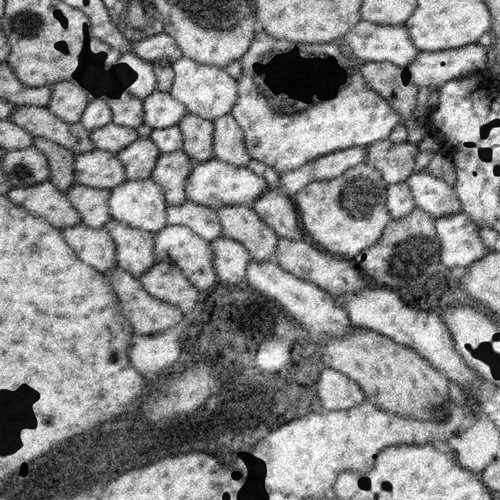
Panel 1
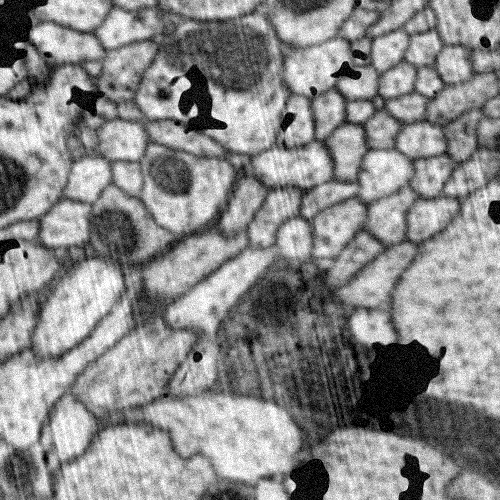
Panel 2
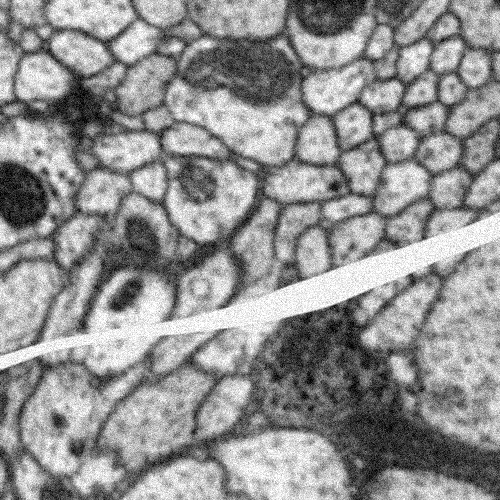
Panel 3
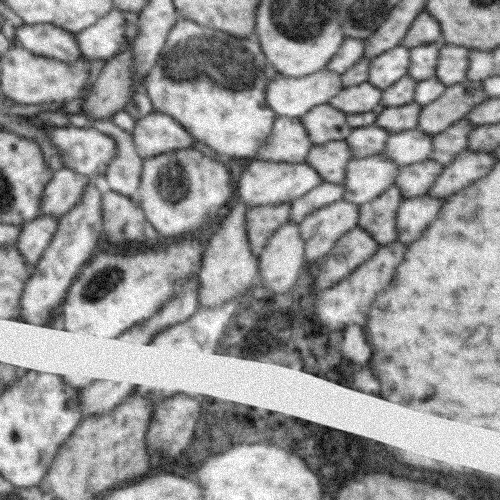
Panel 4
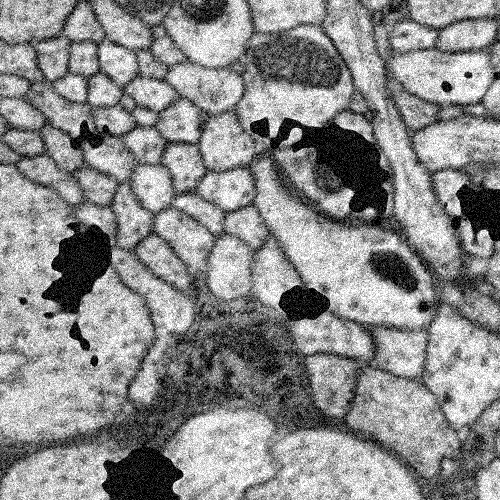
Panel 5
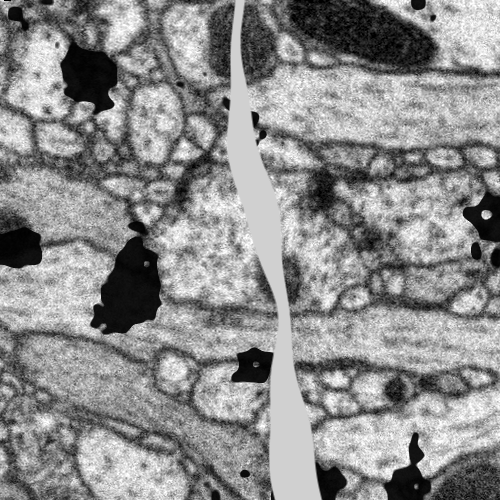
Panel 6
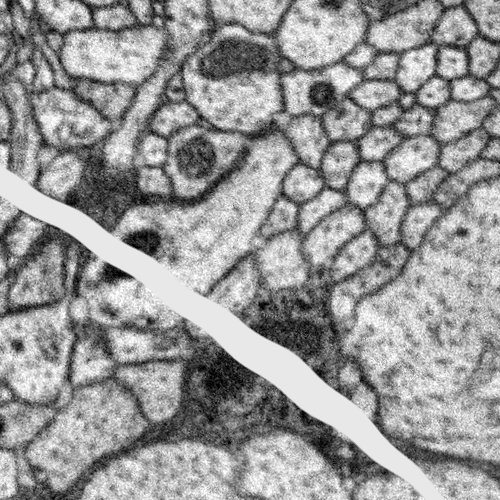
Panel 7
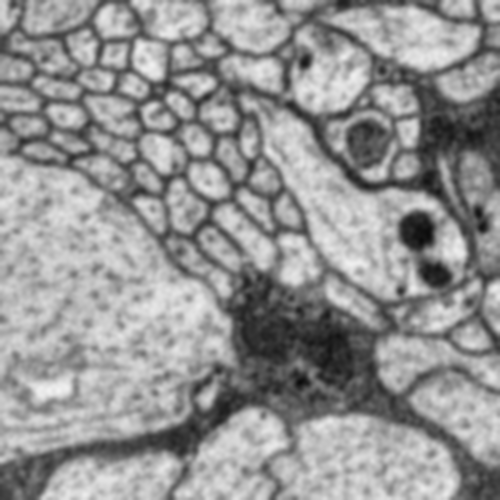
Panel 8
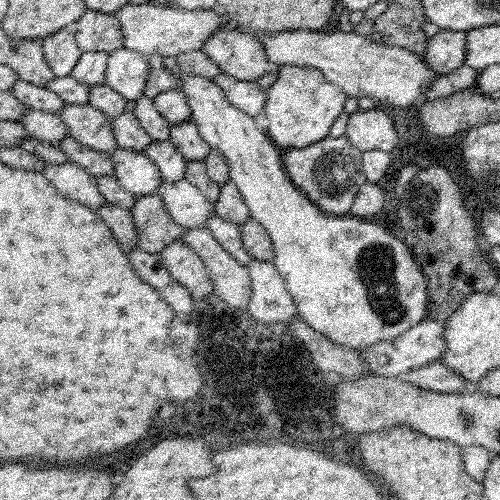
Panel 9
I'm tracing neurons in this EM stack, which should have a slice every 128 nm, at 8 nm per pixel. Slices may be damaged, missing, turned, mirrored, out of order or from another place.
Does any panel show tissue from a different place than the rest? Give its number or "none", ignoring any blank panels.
6

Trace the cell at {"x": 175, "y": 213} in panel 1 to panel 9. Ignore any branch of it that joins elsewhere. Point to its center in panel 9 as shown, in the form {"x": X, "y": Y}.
{"x": 228, "y": 233}

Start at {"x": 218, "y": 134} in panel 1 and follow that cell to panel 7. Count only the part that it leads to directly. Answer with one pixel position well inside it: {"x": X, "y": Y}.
{"x": 303, "y": 133}

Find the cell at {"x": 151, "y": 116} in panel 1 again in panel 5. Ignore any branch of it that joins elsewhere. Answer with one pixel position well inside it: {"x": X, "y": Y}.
{"x": 158, "y": 95}

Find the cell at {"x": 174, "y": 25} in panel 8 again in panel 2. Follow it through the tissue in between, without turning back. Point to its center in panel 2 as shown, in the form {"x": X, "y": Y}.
{"x": 413, "y": 0}

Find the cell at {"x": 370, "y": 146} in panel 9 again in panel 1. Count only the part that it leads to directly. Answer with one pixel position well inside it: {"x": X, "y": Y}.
{"x": 338, "y": 163}

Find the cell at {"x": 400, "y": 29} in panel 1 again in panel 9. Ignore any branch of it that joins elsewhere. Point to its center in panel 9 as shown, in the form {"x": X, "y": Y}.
{"x": 447, "y": 51}

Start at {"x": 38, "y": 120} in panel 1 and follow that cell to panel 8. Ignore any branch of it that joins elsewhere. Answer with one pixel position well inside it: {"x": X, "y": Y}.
{"x": 119, "y": 115}

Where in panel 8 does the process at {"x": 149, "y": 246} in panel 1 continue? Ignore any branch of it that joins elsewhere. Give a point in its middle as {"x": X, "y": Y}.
{"x": 187, "y": 211}

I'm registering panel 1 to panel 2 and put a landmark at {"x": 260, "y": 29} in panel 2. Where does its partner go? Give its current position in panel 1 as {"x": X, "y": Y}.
{"x": 264, "y": 55}

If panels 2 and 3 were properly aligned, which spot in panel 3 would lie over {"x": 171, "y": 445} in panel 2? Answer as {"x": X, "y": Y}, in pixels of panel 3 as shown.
{"x": 208, "y": 479}

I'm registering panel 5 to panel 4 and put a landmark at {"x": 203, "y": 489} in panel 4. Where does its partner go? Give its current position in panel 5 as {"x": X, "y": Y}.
{"x": 291, "y": 440}

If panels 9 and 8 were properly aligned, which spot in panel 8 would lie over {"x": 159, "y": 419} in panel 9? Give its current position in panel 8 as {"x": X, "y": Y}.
{"x": 213, "y": 402}

